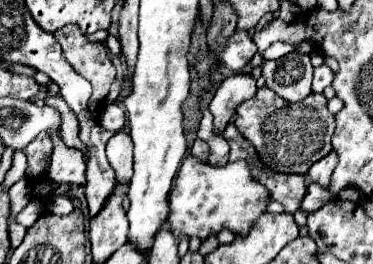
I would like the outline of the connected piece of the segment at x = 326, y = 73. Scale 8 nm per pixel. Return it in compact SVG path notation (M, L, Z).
M327 65L315 67L315 77L313 77L313 91L321 93L325 87L329 87L333 81L333 71Z

